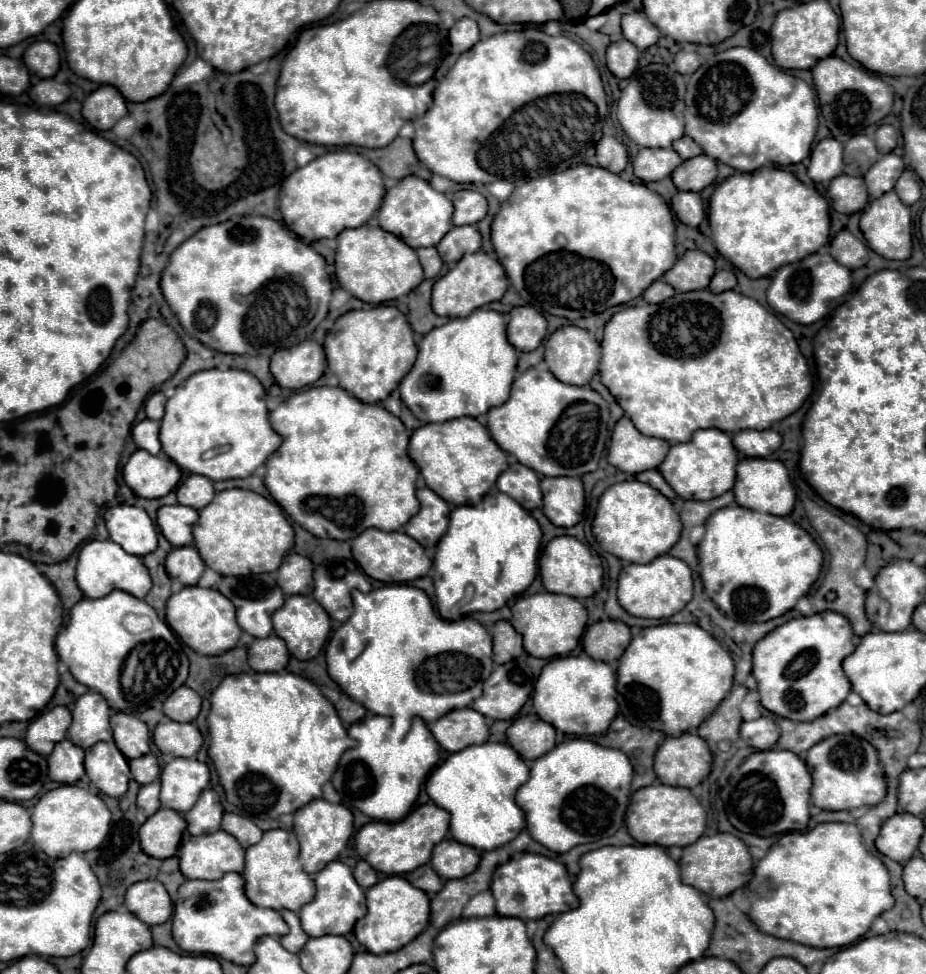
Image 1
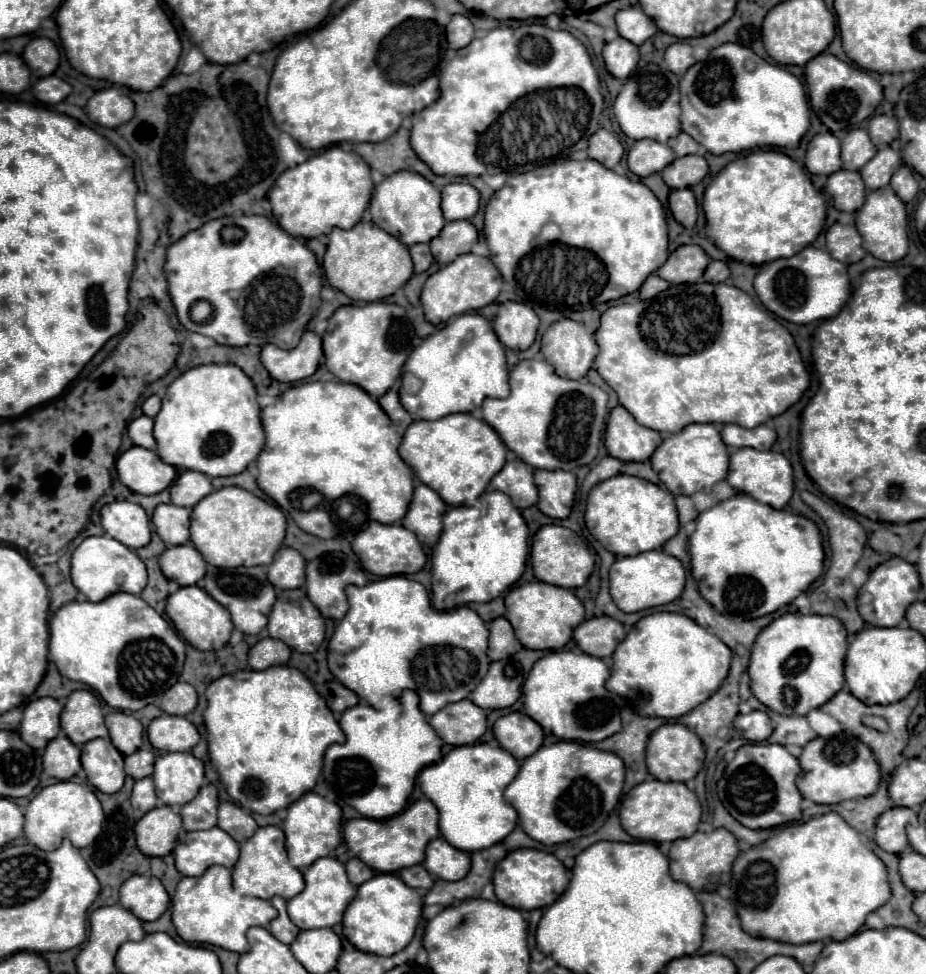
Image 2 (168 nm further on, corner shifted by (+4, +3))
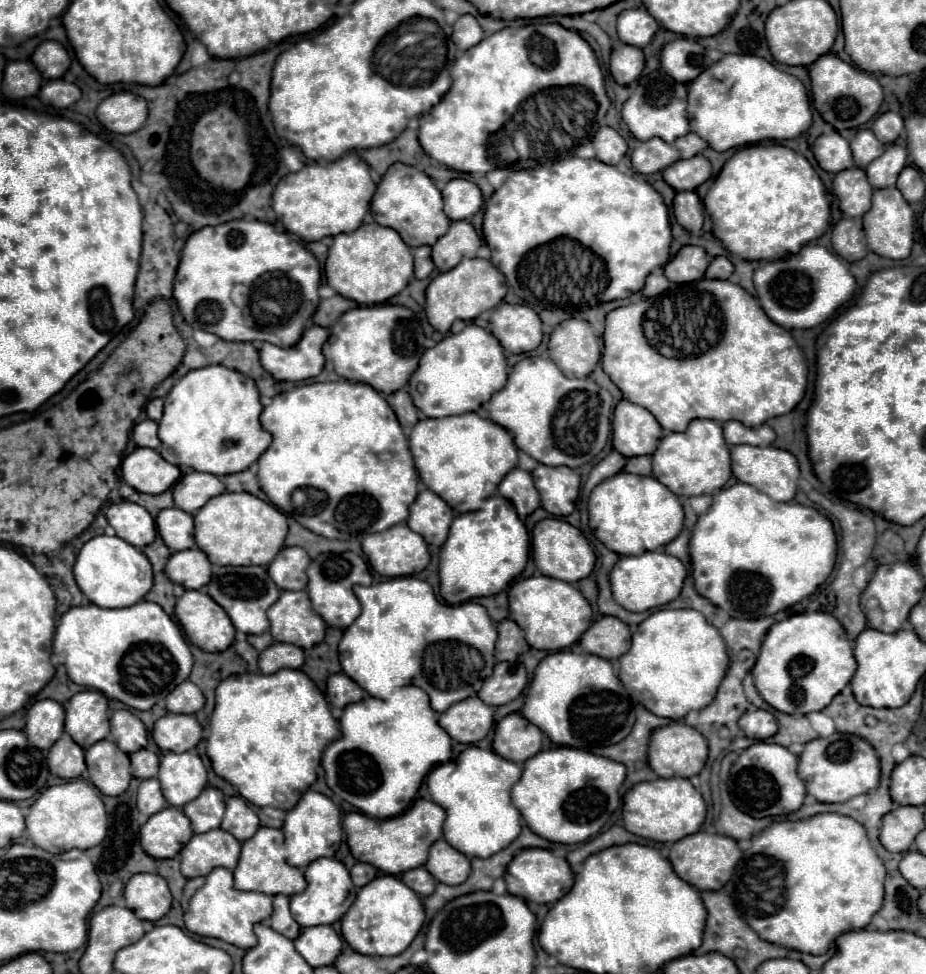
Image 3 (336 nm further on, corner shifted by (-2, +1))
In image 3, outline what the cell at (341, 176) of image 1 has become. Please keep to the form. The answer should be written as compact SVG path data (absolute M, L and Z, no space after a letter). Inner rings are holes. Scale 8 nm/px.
M344 154L334 162L314 162L300 172L286 174L272 194L272 208L280 222L284 218L288 232L314 242L324 236L354 232L368 212L374 192L376 184L370 178L368 164L356 154Z

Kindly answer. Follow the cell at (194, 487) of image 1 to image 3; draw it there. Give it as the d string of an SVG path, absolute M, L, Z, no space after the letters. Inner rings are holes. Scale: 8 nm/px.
M190 472L174 484L172 492L174 492L174 504L184 512L194 514L206 504L206 500L226 490L224 484L218 480L218 476L206 472Z

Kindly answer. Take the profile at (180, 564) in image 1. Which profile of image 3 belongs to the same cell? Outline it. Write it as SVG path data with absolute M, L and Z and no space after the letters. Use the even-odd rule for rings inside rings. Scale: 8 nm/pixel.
M200 548L174 552L166 564L166 576L186 590L200 590L210 582L212 564Z

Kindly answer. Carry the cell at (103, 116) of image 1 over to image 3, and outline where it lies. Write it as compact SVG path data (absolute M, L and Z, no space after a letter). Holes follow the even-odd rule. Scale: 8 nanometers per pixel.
M118 92L104 98L96 108L96 118L116 134L130 134L144 126L148 116L146 100L132 92Z

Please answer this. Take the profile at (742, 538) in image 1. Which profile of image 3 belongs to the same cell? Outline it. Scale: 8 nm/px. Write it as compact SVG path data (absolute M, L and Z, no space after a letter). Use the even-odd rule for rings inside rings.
M736 482L734 486L728 486L728 488L718 490L712 496L710 510L698 518L698 522L696 522L694 530L692 530L692 538L690 538L690 558L692 558L694 586L696 586L696 592L700 596L708 598L714 606L726 610L732 618L762 618L762 616L770 616L770 614L776 614L780 610L786 610L788 606L798 604L802 598L810 596L820 584L826 582L826 578L830 576L830 572L834 568L834 560L836 560L836 534L834 534L832 522L826 516L822 516L818 510L808 508L808 506L802 506L802 504L792 504L792 502L788 502L788 504L774 502L766 494L758 492L754 486Z

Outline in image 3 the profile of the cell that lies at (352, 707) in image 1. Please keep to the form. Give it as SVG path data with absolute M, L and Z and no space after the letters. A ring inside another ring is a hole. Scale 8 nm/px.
M332 674L328 678L328 700L332 706L336 708L346 708L348 704L354 704L358 700L364 698L364 690L354 684L354 680L350 680L346 674Z

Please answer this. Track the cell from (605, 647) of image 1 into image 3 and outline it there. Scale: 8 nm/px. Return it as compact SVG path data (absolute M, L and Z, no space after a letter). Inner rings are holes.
M604 616L582 634L580 646L586 654L614 660L630 648L630 630L622 620L614 616Z

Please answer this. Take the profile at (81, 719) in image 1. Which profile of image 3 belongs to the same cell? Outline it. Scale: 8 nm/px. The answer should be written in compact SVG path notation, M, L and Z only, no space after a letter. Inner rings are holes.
M84 690L66 704L66 732L76 744L88 748L110 734L108 698L96 690Z

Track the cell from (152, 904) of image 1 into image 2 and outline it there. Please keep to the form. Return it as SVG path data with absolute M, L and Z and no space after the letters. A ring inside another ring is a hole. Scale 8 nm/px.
M134 874L120 886L120 904L140 920L158 920L168 902L168 892L152 874Z

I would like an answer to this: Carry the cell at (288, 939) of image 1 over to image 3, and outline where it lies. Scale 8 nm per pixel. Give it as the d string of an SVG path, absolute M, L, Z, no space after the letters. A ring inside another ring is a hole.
M274 896L274 914L270 916L270 926L272 926L278 934L294 940L294 938L300 934L300 926L298 926L296 920L290 916L288 902L290 902L288 896Z

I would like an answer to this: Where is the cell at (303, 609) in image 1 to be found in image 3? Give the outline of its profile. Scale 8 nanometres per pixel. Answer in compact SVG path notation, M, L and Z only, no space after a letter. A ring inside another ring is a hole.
M304 590L282 592L268 608L268 620L274 640L288 642L304 650L320 644L326 634L326 624L314 612Z

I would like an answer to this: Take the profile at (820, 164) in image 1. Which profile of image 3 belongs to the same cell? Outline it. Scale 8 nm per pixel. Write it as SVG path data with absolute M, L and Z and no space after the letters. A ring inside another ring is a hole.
M838 132L818 136L812 146L812 152L818 166L826 172L842 172L854 166L850 146Z

